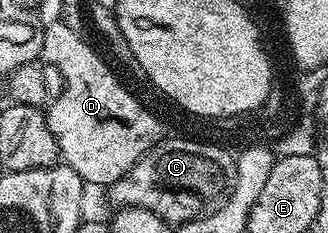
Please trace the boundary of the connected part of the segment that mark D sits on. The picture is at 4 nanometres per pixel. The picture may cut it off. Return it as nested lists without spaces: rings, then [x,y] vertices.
[[[67,20],[44,27],[42,58],[64,81],[60,95],[51,99],[46,110],[63,165],[69,166],[89,187],[112,186],[160,141],[159,120],[116,79],[99,52]]]

